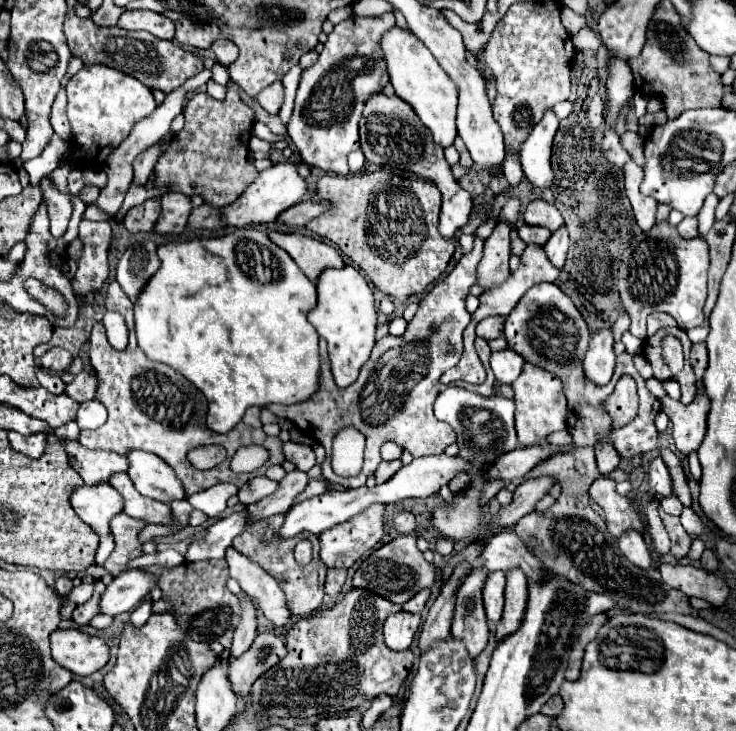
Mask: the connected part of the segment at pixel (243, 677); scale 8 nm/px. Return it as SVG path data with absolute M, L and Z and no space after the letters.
M260 632L252 646L240 656L230 660L228 678L236 694L248 696L254 678L264 674L284 658L284 642L272 632Z

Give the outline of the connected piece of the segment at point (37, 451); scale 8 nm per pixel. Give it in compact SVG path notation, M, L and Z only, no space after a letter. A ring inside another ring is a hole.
M14 430L8 432L8 440L14 450L30 456L30 458L40 458L48 446L48 434L14 434Z

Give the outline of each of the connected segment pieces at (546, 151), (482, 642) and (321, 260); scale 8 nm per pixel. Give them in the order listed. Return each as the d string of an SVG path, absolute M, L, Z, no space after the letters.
M546 110L544 118L534 126L530 132L530 138L522 144L520 148L520 160L522 160L522 170L526 178L538 186L538 188L548 188L552 186L554 174L550 168L550 154L552 154L552 140L558 130L558 116L554 110Z
M482 566L470 572L458 590L452 620L452 638L458 638L466 646L470 658L476 658L488 644L488 620L482 606L482 586L486 576L488 572Z
M268 232L268 238L280 246L282 250L286 250L292 260L298 264L298 268L312 280L316 282L316 278L320 276L322 270L326 268L340 268L344 264L340 252L318 240L318 238L312 238L308 234L302 234L302 232Z

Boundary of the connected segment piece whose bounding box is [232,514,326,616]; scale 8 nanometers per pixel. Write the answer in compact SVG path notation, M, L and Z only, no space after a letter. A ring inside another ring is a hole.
M274 514L270 518L262 518L258 522L254 522L254 526L250 526L250 530L246 528L238 538L234 538L232 546L236 546L238 550L242 550L244 554L252 556L260 566L264 566L264 570L276 578L276 582L282 586L282 592L286 594L286 606L290 606L290 612L294 616L310 616L324 598L324 582L326 582L326 566L322 566L320 560L320 538L316 534L306 534L302 532L302 538L310 538L314 544L314 558L308 566L300 566L294 560L294 546L300 538L282 538L280 536L280 526L284 522L284 514ZM272 528L274 536L270 540L264 540L266 530Z

